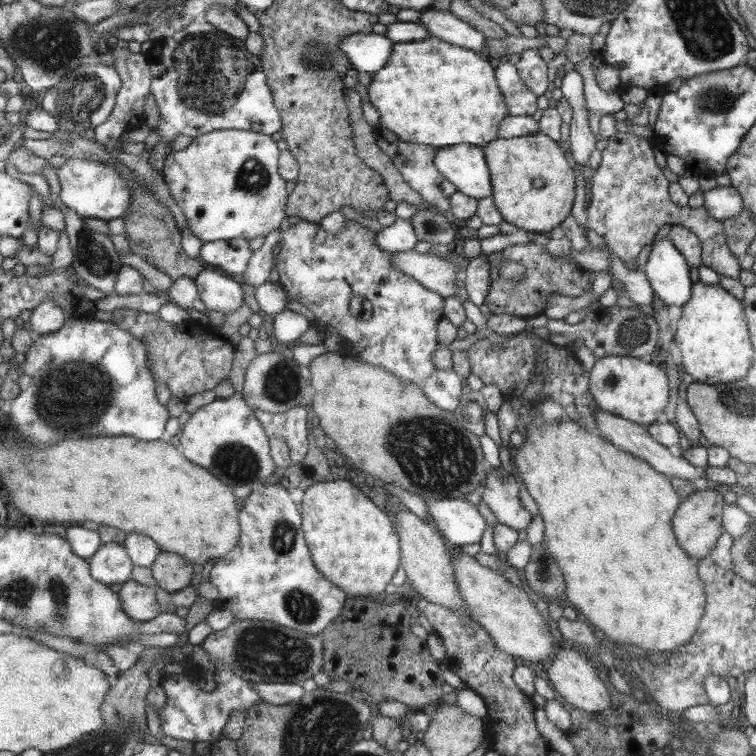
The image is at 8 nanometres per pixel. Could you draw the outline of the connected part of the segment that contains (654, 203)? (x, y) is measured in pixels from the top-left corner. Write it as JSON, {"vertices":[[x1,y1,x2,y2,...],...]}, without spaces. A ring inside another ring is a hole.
{"vertices":[[616,132,608,138,607,144,601,150,600,155,601,160,590,179,591,197,589,198,589,206,587,206,585,211,587,215,586,227,601,236,601,240,603,240,603,244,607,248,606,252,613,253,624,264,635,263,641,248,645,244,650,244,654,239,653,236,657,234,657,230,661,226,665,226,665,224,683,225,685,228,690,229,692,233,695,233,695,236,701,241,703,265,715,271,717,275,729,276,733,280,739,278,740,259,729,252,722,221,711,218,703,207,677,206,671,202,668,195,668,184,670,181,665,180,661,170,657,168,653,152,651,152,651,148,647,144,647,139,631,135,630,133]]}

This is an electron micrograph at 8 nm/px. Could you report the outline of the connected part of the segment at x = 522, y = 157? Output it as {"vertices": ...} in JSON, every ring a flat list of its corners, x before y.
{"vertices":[[537,131,515,138,495,138,483,145,490,169,490,197,502,219,525,232,557,232,573,202,573,170,551,137]]}

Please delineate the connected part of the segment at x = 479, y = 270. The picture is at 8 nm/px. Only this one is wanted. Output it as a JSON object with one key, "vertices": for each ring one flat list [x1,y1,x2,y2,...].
{"vertices":[[482,253,475,259,469,259,465,270,464,284,467,300,477,307,483,305,489,290,487,255]]}

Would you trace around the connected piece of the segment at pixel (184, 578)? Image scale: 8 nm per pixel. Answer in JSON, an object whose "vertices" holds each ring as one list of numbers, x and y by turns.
{"vertices":[[159,552,150,569,156,585,168,593,173,593,189,586,194,575,191,567,192,563,178,554]]}

